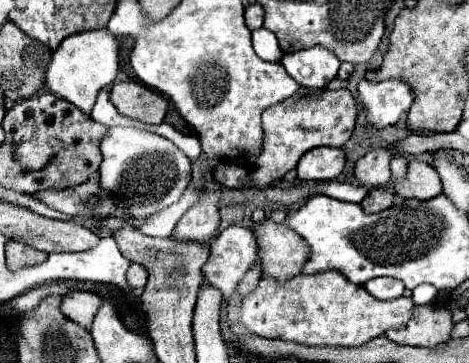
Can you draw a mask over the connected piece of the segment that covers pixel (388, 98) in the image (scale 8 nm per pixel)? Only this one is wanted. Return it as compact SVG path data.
M368 81L358 83L358 105L370 129L384 129L396 125L400 115L410 109L410 87L402 81Z

